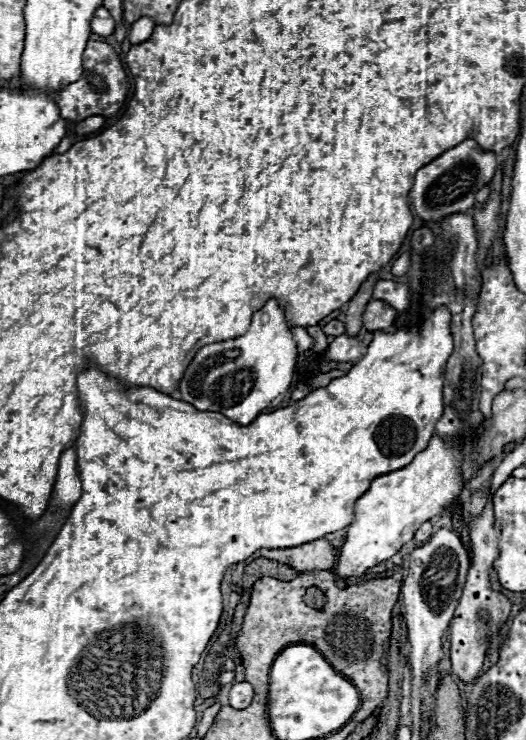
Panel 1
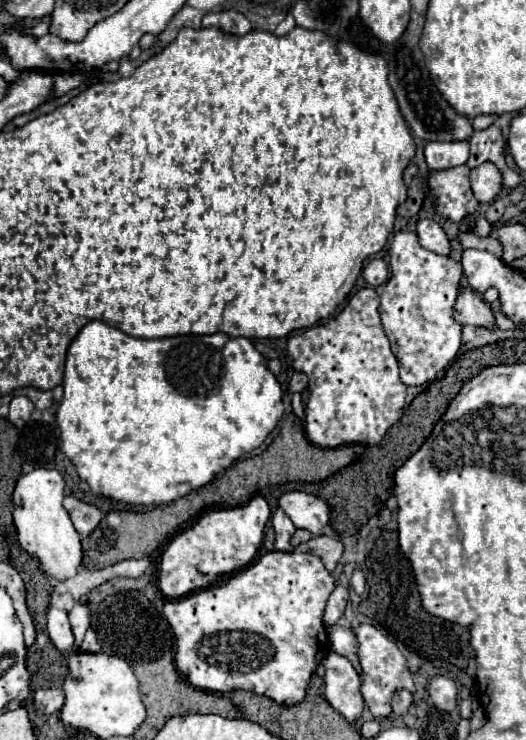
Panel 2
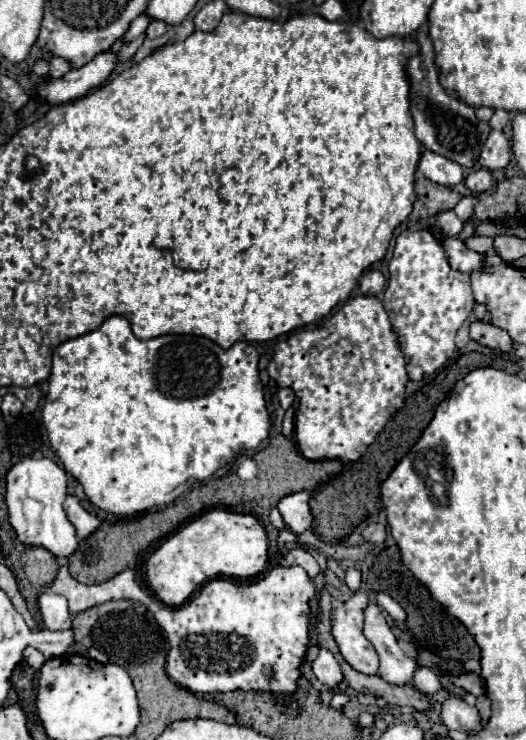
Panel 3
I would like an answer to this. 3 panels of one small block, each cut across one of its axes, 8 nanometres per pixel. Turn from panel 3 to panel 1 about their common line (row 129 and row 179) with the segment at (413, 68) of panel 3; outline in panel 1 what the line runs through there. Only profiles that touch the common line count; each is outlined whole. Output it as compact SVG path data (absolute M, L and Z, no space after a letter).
M464 140L462 144L446 150L436 160L432 160L416 172L414 186L410 190L410 204L416 210L416 214L426 222L438 222L450 214L466 212L474 206L474 196L480 190L480 186L492 180L496 168L496 154L480 150L480 146L472 140Z

